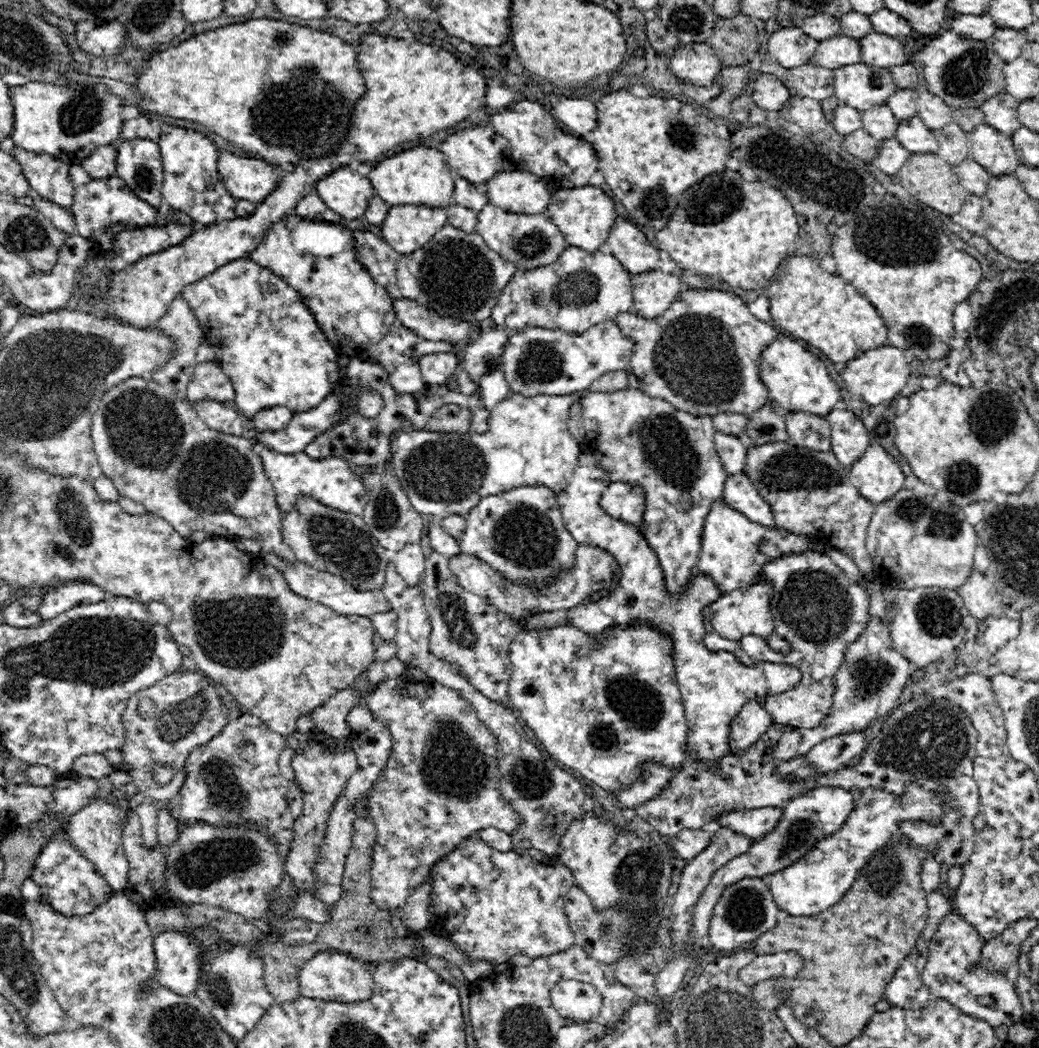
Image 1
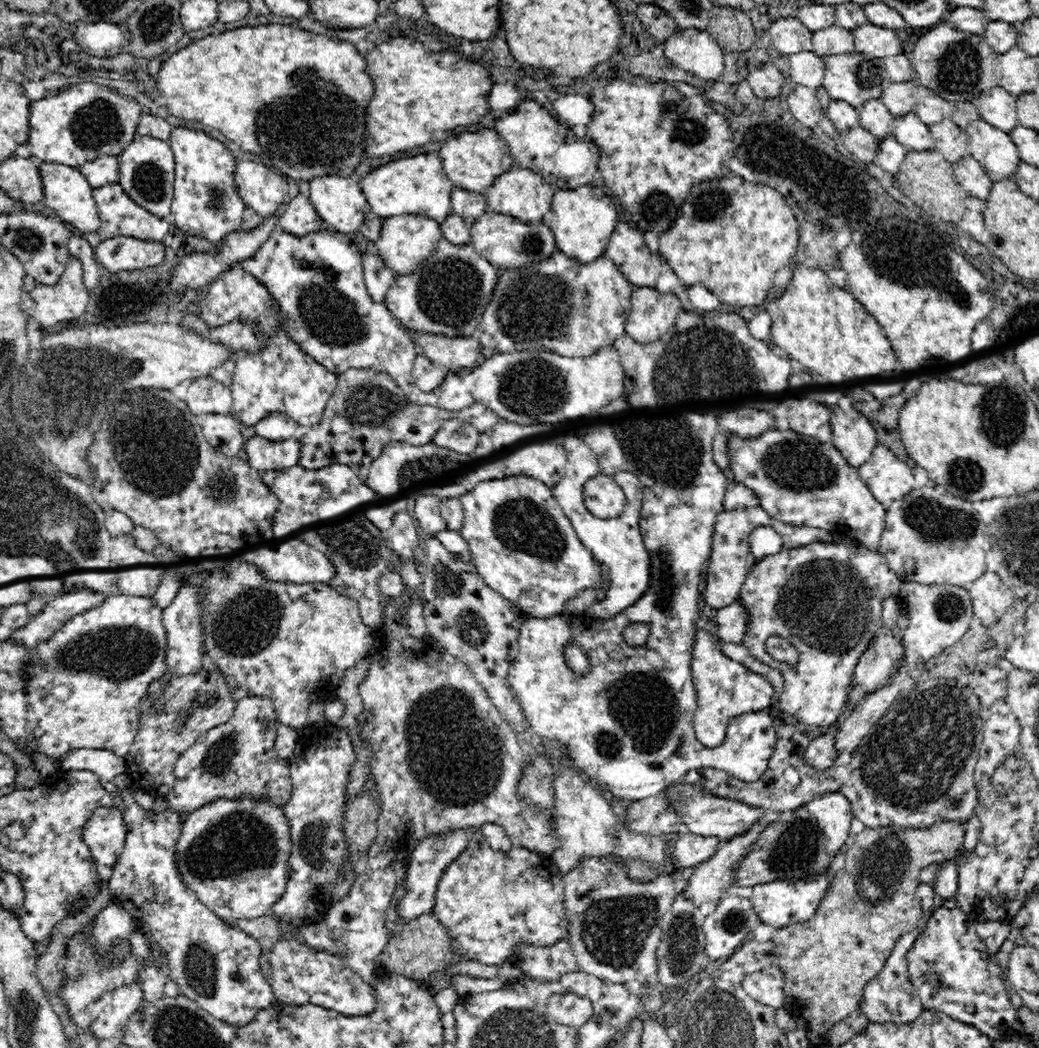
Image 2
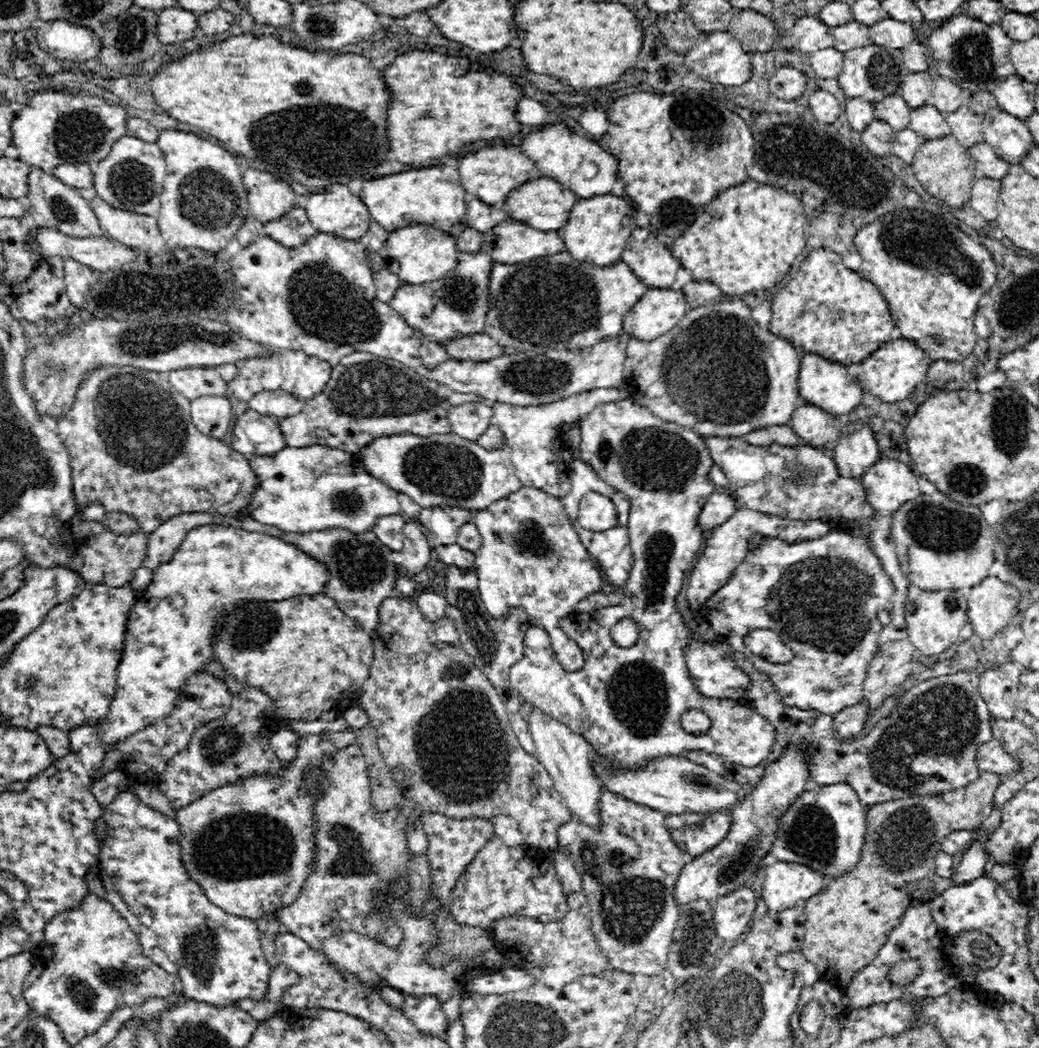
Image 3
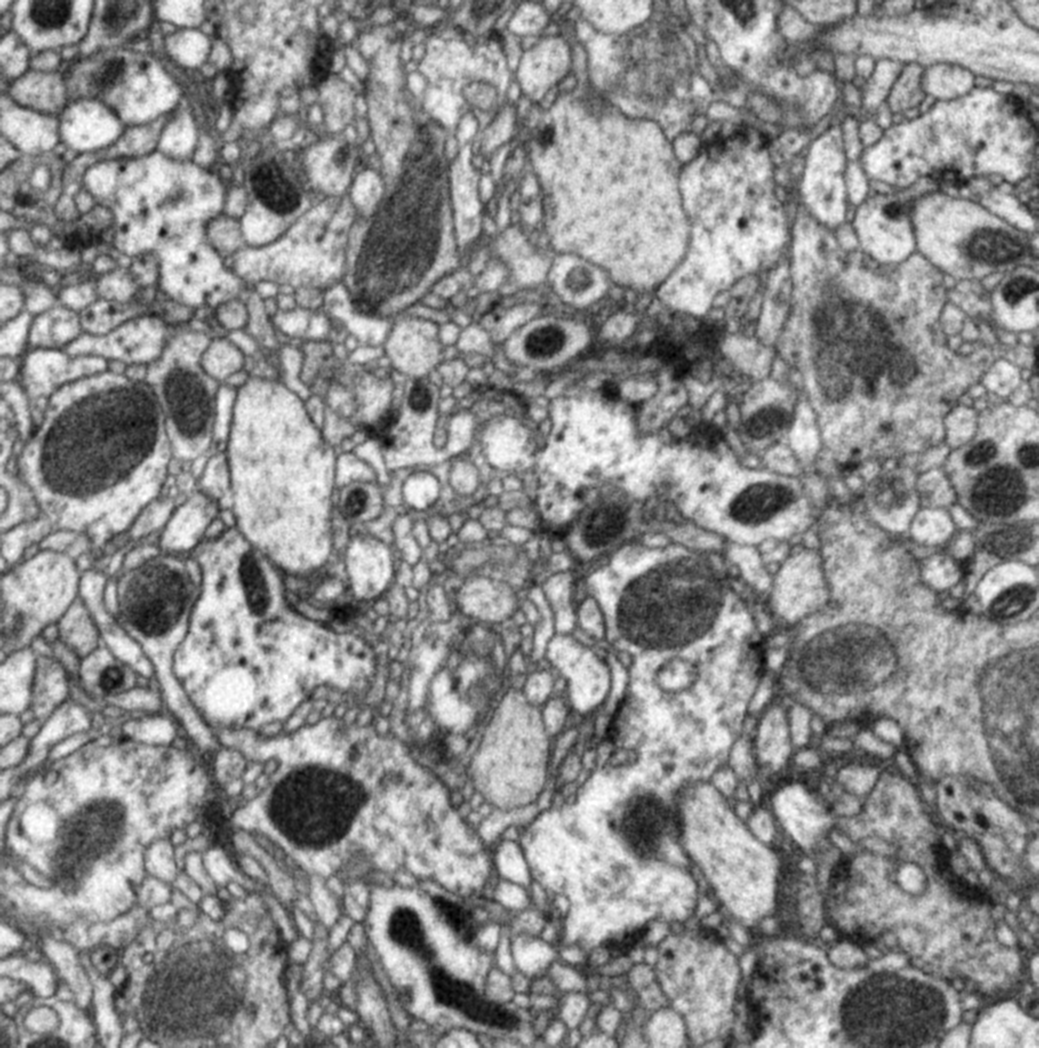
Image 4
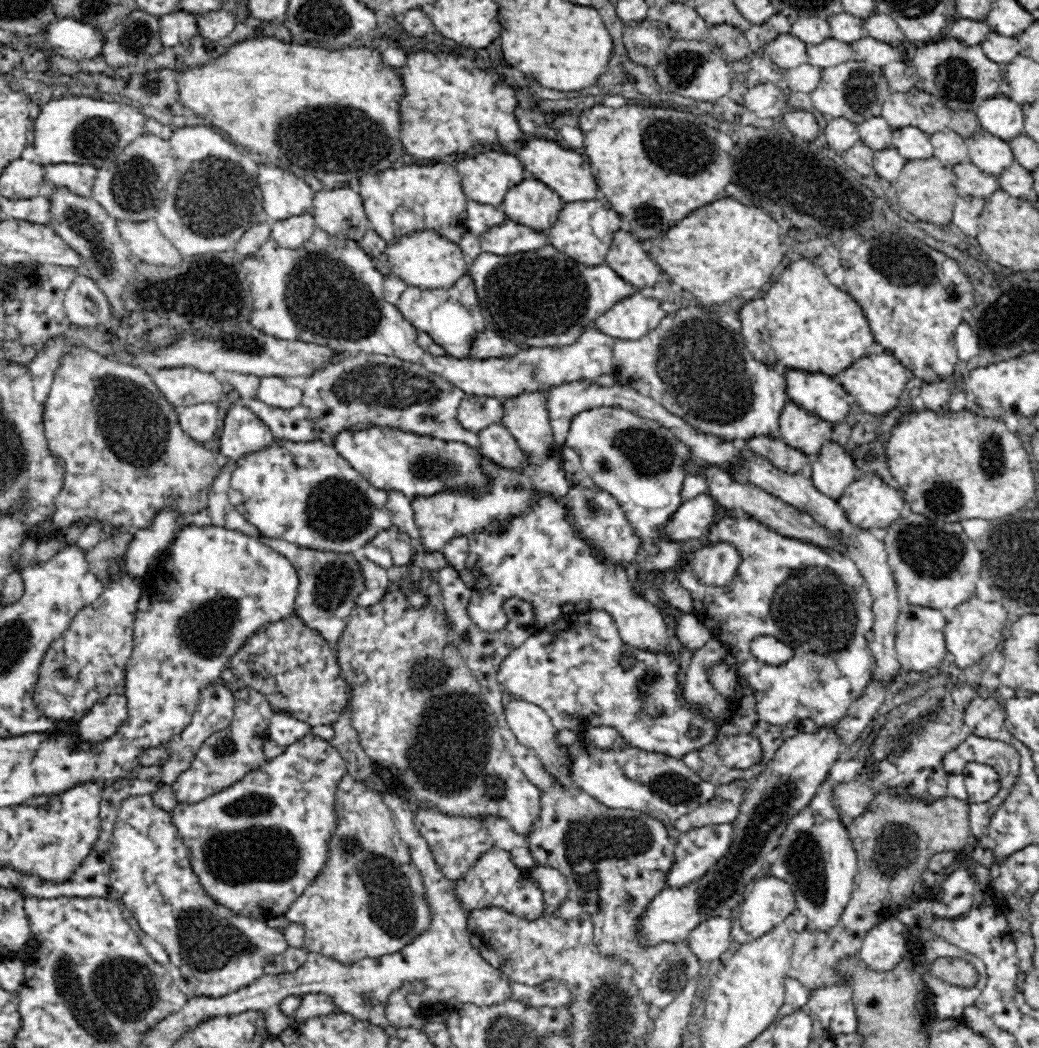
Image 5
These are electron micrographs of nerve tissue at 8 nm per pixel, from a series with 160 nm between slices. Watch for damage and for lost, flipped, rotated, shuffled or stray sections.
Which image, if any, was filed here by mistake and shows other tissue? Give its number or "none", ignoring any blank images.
4

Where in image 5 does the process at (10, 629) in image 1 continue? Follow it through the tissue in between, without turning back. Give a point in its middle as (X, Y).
(89, 662)

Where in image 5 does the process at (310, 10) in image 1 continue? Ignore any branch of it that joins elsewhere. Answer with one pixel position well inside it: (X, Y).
(270, 2)

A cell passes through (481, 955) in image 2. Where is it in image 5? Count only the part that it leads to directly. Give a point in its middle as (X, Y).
(494, 881)

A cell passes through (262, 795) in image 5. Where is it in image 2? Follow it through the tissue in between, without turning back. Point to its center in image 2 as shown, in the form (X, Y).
(236, 854)

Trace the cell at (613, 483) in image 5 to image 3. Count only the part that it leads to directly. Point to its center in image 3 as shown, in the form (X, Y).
(625, 703)

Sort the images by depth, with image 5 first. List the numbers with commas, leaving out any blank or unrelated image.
5, 3, 2, 1

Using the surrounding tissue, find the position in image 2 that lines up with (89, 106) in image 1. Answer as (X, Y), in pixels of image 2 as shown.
(98, 107)

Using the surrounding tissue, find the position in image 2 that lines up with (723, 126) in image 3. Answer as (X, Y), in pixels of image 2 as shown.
(700, 124)

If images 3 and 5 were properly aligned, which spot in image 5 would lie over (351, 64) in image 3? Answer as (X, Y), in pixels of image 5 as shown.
(356, 56)

